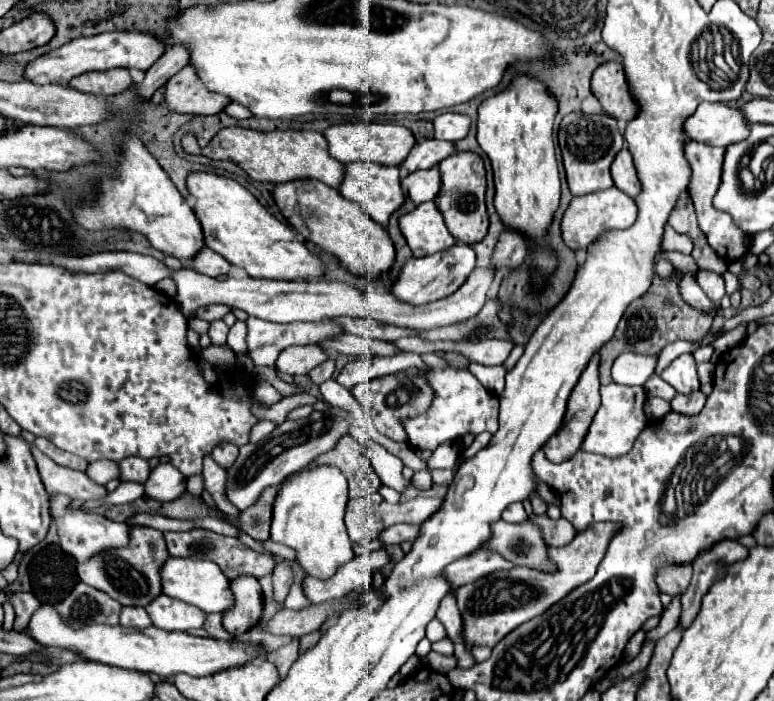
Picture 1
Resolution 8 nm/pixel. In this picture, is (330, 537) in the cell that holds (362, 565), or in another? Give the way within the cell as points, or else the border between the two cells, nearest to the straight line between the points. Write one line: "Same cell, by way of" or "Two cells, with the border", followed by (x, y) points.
Two cells, with the border (305, 575), (315, 576), (316, 578), (321, 579), (332, 577), (336, 573), (336, 570), (342, 564), (348, 563), (355, 556)

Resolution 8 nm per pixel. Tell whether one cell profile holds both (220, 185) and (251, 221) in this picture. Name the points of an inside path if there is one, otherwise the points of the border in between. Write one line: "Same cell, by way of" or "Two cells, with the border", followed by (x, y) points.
Same cell, by way of (231, 205)

